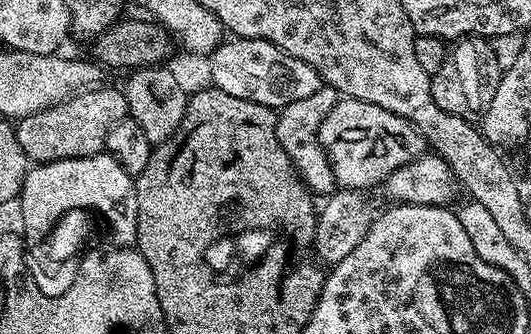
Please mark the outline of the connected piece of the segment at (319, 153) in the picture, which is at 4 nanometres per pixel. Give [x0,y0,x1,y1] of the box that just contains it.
[277,84,339,195]

